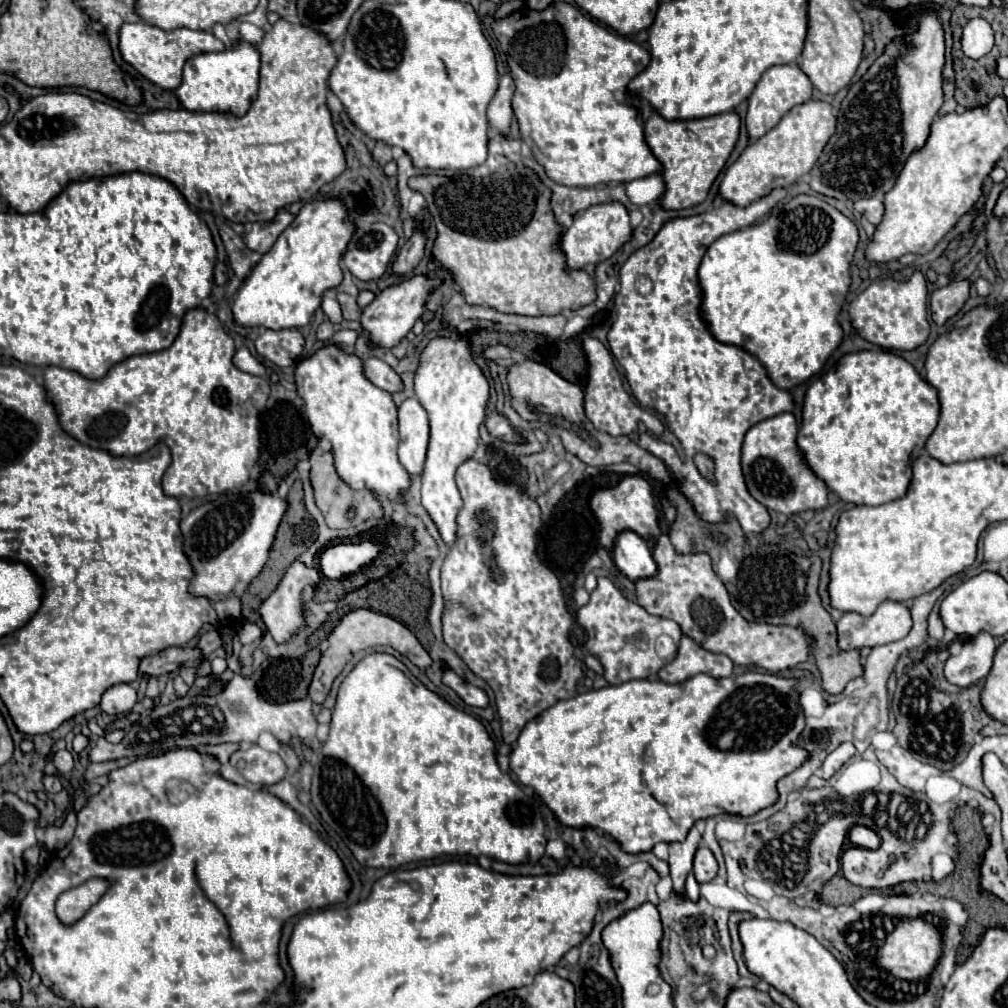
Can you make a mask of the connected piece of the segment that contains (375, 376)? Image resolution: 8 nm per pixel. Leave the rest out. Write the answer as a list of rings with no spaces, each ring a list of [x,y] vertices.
[[[367,359],[365,361],[365,375],[369,381],[373,381],[377,387],[381,387],[389,393],[403,391],[401,377],[387,363],[383,363],[379,359]]]

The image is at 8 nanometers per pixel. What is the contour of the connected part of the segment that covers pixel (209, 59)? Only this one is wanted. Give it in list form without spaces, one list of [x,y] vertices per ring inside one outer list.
[[[239,43],[221,53],[201,53],[191,57],[183,67],[183,83],[177,97],[187,111],[203,113],[233,113],[243,117],[257,97],[259,85],[259,53],[253,45]]]

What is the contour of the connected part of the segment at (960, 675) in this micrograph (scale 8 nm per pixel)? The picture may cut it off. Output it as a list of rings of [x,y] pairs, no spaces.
[[[981,631],[977,637],[963,643],[959,655],[951,655],[945,661],[945,679],[957,687],[969,687],[977,683],[989,675],[995,649],[995,637],[987,631]]]

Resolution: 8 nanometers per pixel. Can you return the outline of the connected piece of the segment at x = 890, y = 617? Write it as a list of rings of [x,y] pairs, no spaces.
[[[885,601],[869,617],[859,613],[845,613],[837,621],[839,647],[861,649],[899,641],[913,627],[909,609],[899,601]]]

